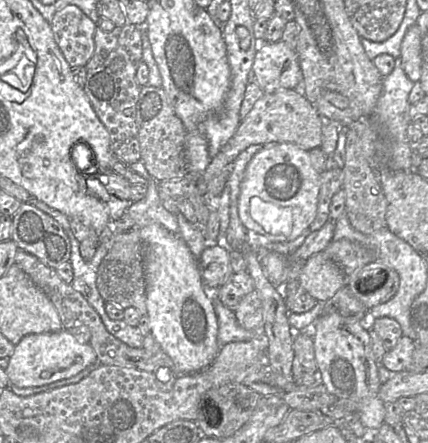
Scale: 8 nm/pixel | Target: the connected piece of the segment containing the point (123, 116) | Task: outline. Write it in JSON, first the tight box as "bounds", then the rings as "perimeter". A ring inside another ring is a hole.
{"bounds":[83,21,144,164],"perimeter":[[[128,21],[124,25],[115,26],[115,28],[109,32],[103,31],[101,28],[97,27],[94,33],[94,53],[85,66],[86,80],[83,89],[96,115],[109,133],[112,152],[128,164],[135,163],[141,158],[138,129],[136,125],[136,104],[142,86],[136,81],[136,72],[142,61],[143,27],[144,26],[136,26]],[[116,57],[123,57],[124,67],[118,72],[113,72],[110,69],[110,64]]]}

